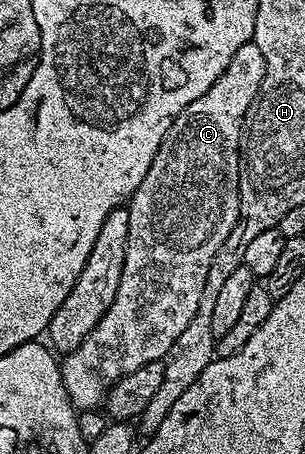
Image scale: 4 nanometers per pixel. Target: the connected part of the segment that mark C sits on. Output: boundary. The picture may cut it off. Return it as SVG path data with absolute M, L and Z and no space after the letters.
M253 42L240 46L240 50L236 50L236 55L232 57L232 62L228 62L228 70L224 70L224 74L220 74L220 78L216 78L216 82L212 82L212 86L208 86L208 90L204 94L200 94L200 98L196 98L196 102L187 106L176 118L176 122L172 122L168 134L164 134L164 138L160 142L160 150L156 150L156 158L152 158L152 166L148 166L148 174L144 174L144 182L140 182L140 186L128 201L130 209L128 214L128 246L124 246L124 270L120 274L120 286L116 286L116 298L112 298L112 306L108 306L104 318L100 318L100 322L96 322L92 334L88 334L88 338L84 338L84 342L80 342L80 346L76 350L65 353L60 360L66 397L69 398L75 409L97 409L103 403L110 387L116 382L120 382L120 378L132 374L132 370L140 370L140 366L148 366L148 362L165 360L168 350L172 350L172 342L176 342L176 338L180 338L184 326L188 326L188 322L192 322L192 314L196 314L196 306L200 306L200 298L204 294L204 278L208 278L208 266L212 262L216 250L220 250L220 246L224 246L224 238L228 238L228 234L232 234L232 226L236 226L238 221L238 147L240 146L240 134L248 106L252 106L254 97L258 95L258 87L262 81L262 70L265 66L266 59L264 54L260 54L260 46L256 46Z

